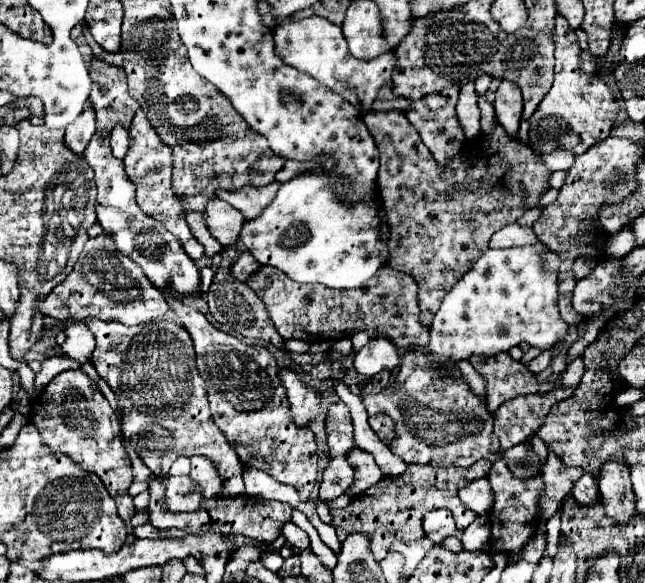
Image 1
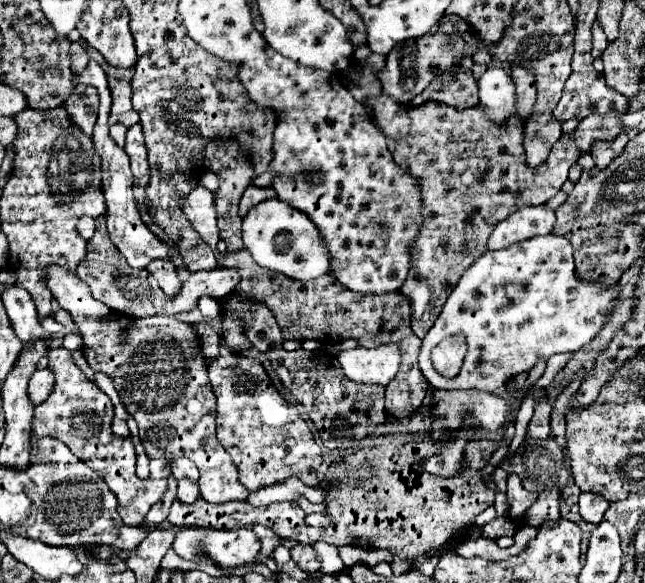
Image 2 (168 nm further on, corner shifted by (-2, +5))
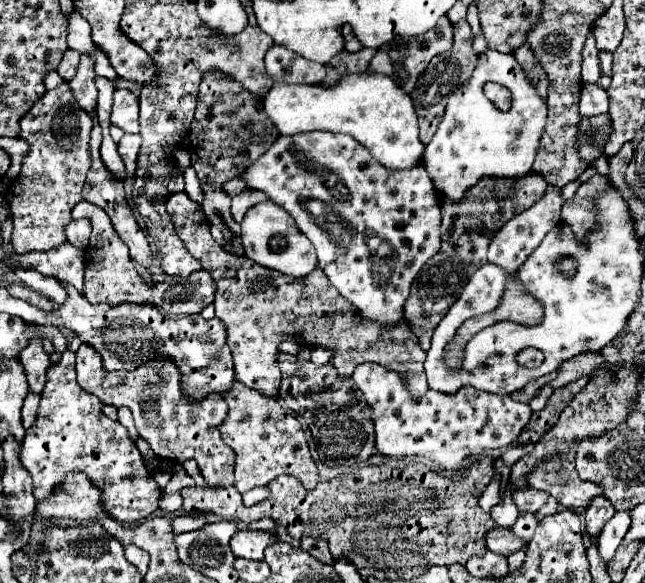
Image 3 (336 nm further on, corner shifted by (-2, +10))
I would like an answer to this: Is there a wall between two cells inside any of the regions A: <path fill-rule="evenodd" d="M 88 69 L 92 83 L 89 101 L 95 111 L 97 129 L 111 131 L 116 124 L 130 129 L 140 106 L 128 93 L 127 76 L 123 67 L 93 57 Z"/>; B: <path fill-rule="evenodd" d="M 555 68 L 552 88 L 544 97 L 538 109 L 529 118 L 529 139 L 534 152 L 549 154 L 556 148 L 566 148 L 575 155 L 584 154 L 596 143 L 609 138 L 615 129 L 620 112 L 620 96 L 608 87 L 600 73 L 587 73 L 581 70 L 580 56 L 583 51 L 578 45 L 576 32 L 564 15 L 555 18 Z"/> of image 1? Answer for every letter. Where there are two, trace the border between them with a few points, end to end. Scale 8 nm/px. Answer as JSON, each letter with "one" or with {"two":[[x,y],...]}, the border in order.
{"A":"one","B":"one"}

